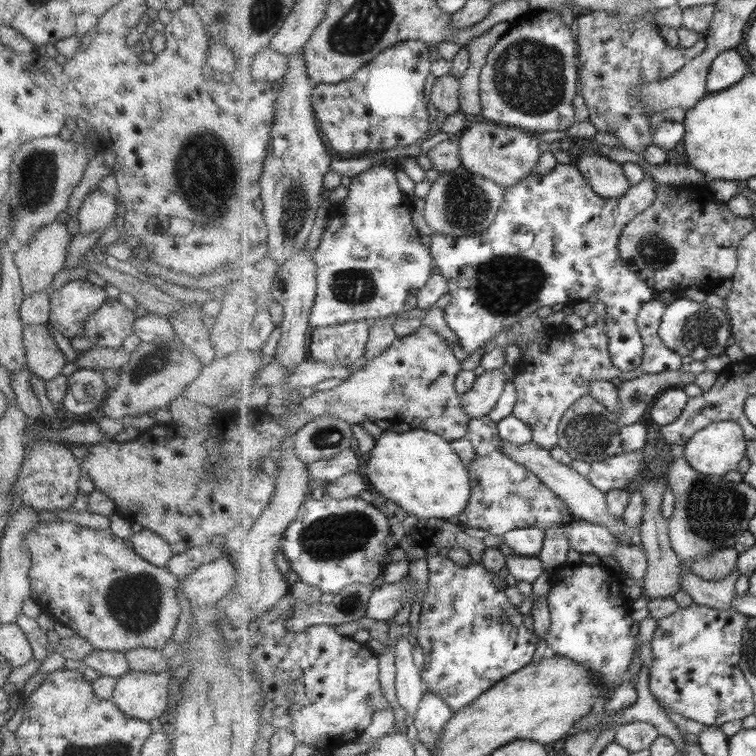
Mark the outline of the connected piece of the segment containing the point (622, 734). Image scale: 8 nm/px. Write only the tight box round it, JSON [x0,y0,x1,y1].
[616,721,660,753]

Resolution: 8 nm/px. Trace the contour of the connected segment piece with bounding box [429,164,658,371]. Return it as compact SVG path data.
M557 164L553 170L547 175L541 175L533 172L531 175L523 179L519 184L511 186L506 189L505 198L503 204L495 218L495 222L483 231L483 234L473 236L454 237L444 235L441 233L433 233L430 252L434 257L435 265L440 269L440 274L446 279L448 283L448 293L451 295L449 304L443 309L445 314L445 321L450 329L454 331L460 346L467 354L473 354L477 352L478 348L485 348L493 338L495 339L497 334L503 332L506 328L511 328L515 322L536 314L540 306L548 306L553 304L564 304L565 306L571 306L574 303L581 302L581 300L589 301L591 296L597 296L606 307L606 312L609 312L609 317L605 321L607 326L607 334L609 334L609 346L611 350L611 356L614 358L614 364L619 369L624 371L632 371L643 362L643 340L641 340L641 332L639 332L639 326L637 326L637 316L641 312L641 308L651 302L657 294L654 288L651 288L650 284L647 284L644 280L639 278L636 272L627 268L625 262L619 253L619 241L623 234L624 228L641 212L646 211L647 208L655 202L658 195L658 184L653 180L650 174L646 174L646 178L639 184L632 185L631 189L627 191L627 194L619 199L605 199L605 197L599 196L599 193L593 191L591 183L587 181L586 176L579 170L577 165L573 164Z

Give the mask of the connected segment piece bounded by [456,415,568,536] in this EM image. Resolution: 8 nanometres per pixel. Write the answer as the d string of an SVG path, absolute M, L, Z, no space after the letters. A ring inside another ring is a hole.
M490 415L471 419L467 438L471 440L476 451L476 460L468 467L472 494L468 508L456 522L495 536L504 536L505 533L519 528L536 527L546 532L551 528L563 526L568 505L540 480L538 474L513 461L500 450L503 440L497 421Z

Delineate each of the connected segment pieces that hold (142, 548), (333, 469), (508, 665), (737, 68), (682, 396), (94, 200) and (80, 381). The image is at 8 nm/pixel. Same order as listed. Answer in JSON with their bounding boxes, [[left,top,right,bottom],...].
[[129,529,170,567],[308,450,361,482],[417,554,540,713],[707,50,750,93],[649,387,689,427],[77,188,116,235],[61,368,109,415]]

